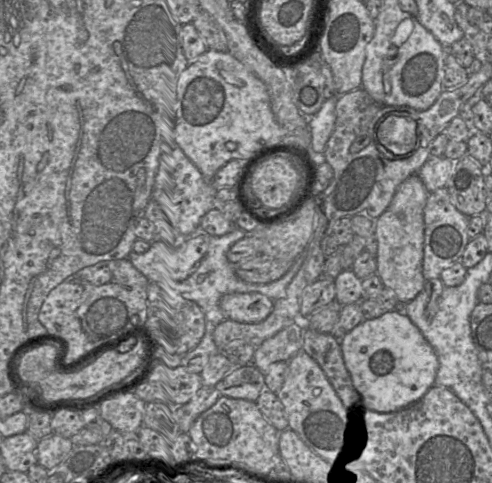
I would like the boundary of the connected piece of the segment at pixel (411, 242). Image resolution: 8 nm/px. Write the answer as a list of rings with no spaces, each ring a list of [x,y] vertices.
[[[418,175],[406,179],[397,189],[388,208],[376,221],[374,237],[378,244],[376,274],[380,277],[383,285],[392,289],[400,302],[404,305],[413,300],[423,289],[426,278],[423,275],[423,247],[424,247],[424,208],[429,192]]]

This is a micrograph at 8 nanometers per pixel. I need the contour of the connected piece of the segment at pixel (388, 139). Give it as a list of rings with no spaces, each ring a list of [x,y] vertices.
[[[406,115],[383,116],[375,125],[375,136],[377,142],[391,154],[406,155],[416,147],[417,124]]]

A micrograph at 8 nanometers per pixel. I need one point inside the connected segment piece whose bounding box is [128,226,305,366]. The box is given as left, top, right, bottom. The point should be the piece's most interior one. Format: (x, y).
(198, 269)

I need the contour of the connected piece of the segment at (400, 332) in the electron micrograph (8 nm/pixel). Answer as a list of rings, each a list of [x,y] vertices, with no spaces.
[[[402,310],[363,320],[339,339],[353,386],[377,413],[391,413],[419,401],[434,386],[437,355],[419,328]]]

